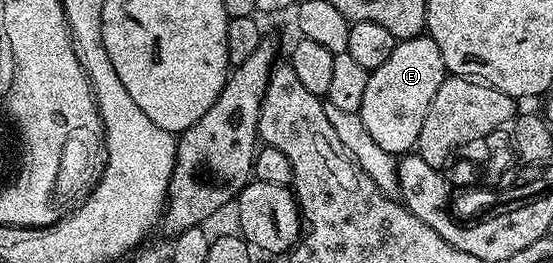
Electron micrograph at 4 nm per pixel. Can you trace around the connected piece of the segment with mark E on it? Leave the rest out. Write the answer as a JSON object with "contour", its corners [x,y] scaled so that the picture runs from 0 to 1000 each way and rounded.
{"contour":[[[763,125],[749,148],[729,148],[718,160],[714,186],[707,186],[707,217],[667,278],[664,338],[656,354],[656,399],[649,426],[656,475],[664,475],[664,506],[678,532],[678,551],[700,567],[714,597],[723,597],[745,578],[758,536],[758,506],[765,506],[765,445],[772,445],[772,414],[779,414],[779,384],[787,354],[794,354],[794,323],[808,293],[801,247],[801,202],[794,202],[794,171],[776,144],[774,129]]]}

